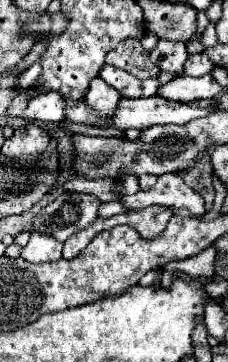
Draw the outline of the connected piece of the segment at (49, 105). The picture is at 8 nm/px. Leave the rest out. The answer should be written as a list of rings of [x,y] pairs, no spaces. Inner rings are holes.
[[[56,92],[38,94],[30,100],[26,108],[28,120],[44,120],[44,122],[60,122],[64,120],[64,98]]]

